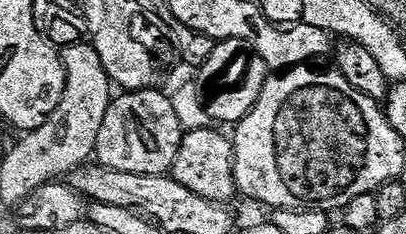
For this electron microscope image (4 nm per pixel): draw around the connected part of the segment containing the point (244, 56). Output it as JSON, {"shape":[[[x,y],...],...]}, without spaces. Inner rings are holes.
{"shape":[[[245,40],[216,41],[213,52],[209,52],[209,60],[198,67],[197,74],[199,86],[208,86],[208,90],[205,90],[205,105],[212,123],[215,124],[238,124],[245,116],[249,116],[269,77],[267,62],[255,51],[253,44]]]}

